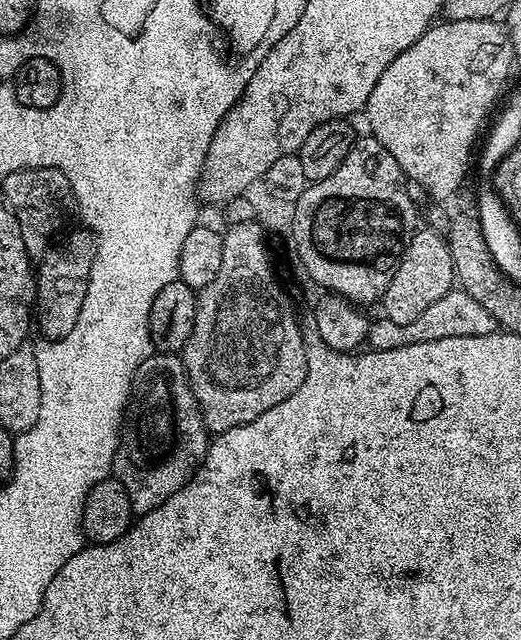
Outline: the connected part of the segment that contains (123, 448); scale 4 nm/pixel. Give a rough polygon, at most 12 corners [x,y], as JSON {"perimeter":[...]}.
{"perimeter":[[181,356],[130,381],[112,475],[141,515],[204,459]]}

